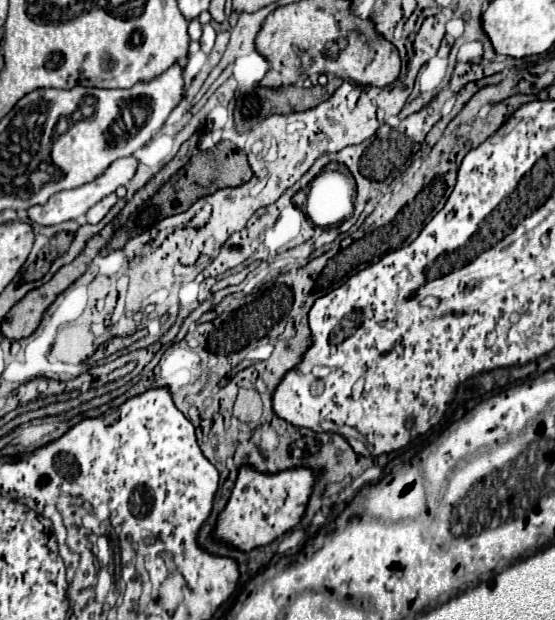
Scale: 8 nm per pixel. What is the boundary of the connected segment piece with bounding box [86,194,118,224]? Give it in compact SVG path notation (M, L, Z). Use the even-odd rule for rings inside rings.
M110 194L110 196L102 198L98 204L94 204L94 206L86 212L86 220L88 220L88 224L96 224L96 222L100 222L100 220L106 216L106 212L116 204L116 200L118 200L118 196L116 196L116 194Z

